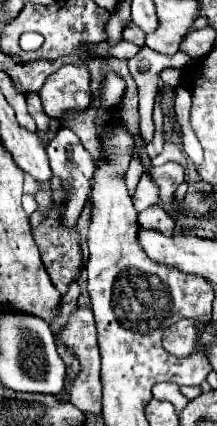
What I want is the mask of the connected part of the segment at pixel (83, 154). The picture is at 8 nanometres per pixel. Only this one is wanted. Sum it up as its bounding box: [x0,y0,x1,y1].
[47,126,93,228]

